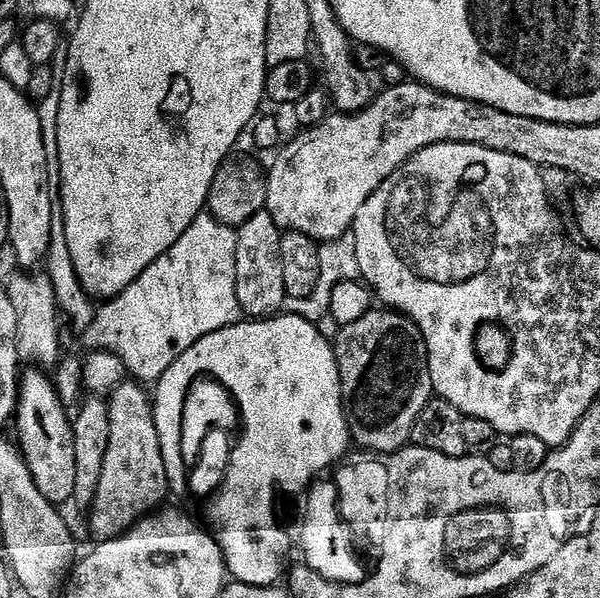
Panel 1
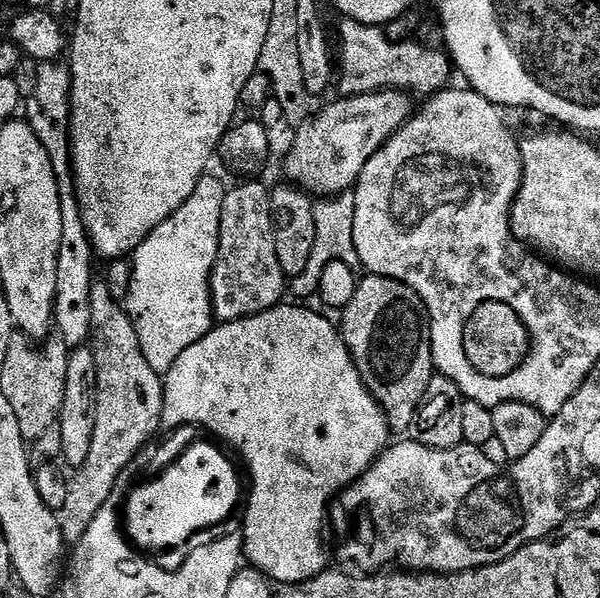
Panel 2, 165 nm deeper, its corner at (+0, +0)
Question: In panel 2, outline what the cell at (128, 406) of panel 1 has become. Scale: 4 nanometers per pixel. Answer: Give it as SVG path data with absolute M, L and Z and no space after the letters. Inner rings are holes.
M93 283L91 294L94 351L98 366L94 442L90 442L90 454L86 454L86 462L81 468L75 469L73 476L76 477L68 484L66 502L58 516L65 541L70 544L75 544L84 537L97 512L106 507L108 499L113 499L119 475L126 470L128 463L150 444L151 436L156 431L161 431L164 418L164 381L161 373L155 372L150 362L146 362L132 317L122 307L121 301L113 298L111 283L103 283Z

